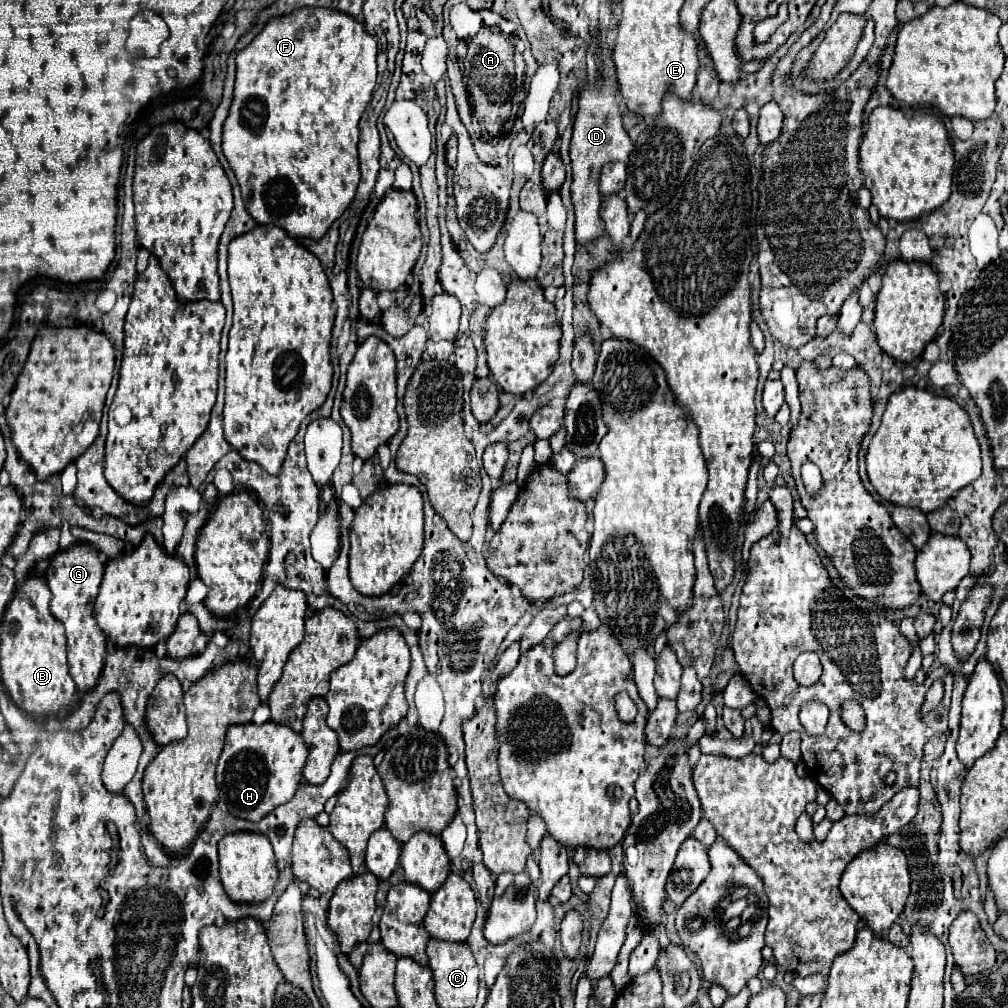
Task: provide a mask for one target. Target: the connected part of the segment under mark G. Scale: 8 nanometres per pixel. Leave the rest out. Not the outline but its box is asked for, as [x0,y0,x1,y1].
[46,544,106,692]

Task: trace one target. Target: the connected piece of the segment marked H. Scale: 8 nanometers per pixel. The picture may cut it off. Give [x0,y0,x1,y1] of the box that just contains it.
[216,722,308,822]

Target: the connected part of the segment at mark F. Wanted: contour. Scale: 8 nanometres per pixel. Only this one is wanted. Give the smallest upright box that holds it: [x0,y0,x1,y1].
[222,8,376,240]

